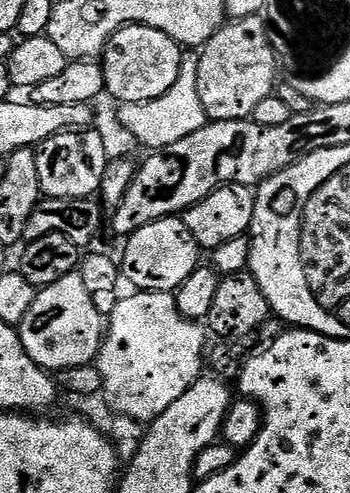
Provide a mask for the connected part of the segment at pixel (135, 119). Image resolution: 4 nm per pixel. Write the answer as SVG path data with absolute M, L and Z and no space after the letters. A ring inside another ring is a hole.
M188 52L181 57L178 80L174 80L174 88L162 96L149 102L125 102L120 109L120 126L136 142L149 146L155 152L170 144L178 144L178 140L186 140L186 136L194 136L198 128L209 121L208 114L198 96L198 60L199 53Z

